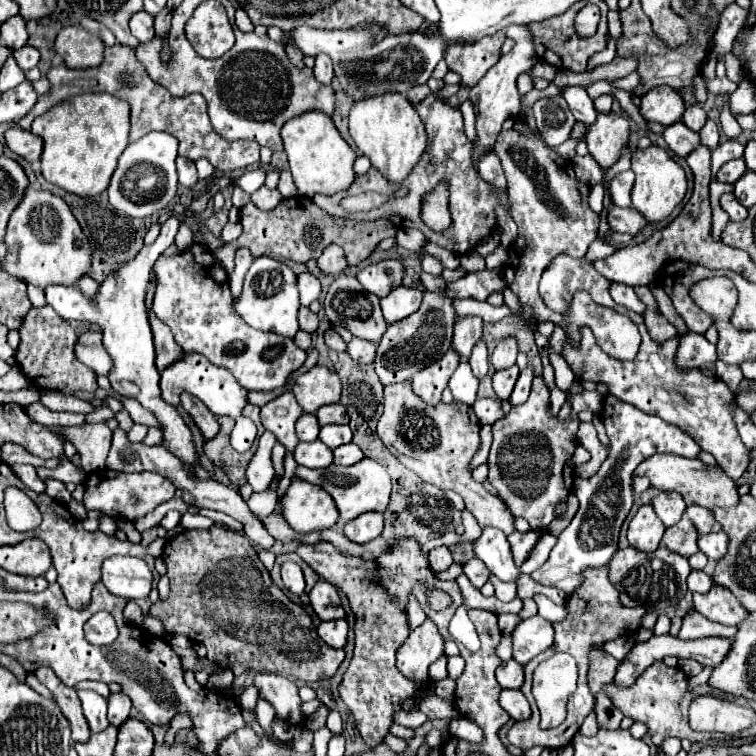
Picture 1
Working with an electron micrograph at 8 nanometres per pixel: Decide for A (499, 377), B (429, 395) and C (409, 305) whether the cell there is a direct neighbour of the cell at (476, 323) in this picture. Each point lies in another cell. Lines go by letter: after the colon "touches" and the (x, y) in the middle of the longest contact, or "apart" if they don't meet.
A: apart
B: touches (456, 353)
C: apart

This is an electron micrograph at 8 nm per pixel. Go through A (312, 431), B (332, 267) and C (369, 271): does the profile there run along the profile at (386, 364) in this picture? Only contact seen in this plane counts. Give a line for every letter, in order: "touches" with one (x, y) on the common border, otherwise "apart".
A: apart
B: apart
C: apart

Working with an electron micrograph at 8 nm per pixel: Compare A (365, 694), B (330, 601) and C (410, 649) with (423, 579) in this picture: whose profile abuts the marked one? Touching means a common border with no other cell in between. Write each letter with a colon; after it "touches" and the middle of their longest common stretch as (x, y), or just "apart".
A: touches (384, 587)
B: apart
C: touches (437, 628)

